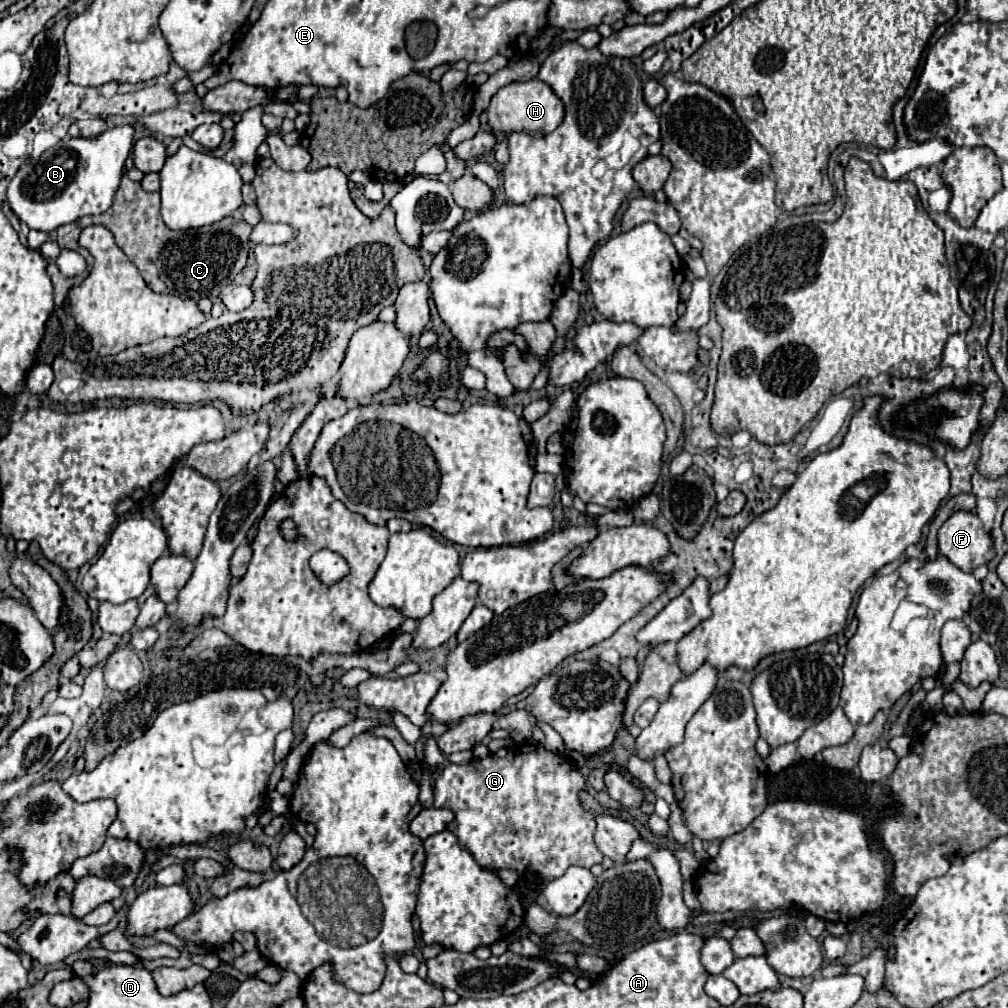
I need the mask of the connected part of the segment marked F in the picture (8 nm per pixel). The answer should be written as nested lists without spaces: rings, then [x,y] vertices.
[[[956,511],[938,531],[938,551],[962,571],[974,571],[994,557],[994,543],[974,511]]]

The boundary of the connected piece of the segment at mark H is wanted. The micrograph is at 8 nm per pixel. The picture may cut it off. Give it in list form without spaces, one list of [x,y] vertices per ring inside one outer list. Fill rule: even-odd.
[[[530,79],[526,83],[510,83],[506,87],[500,87],[498,93],[492,97],[488,107],[488,123],[494,133],[550,133],[554,131],[564,119],[564,103],[562,99],[552,91],[550,85],[546,85],[540,79]]]

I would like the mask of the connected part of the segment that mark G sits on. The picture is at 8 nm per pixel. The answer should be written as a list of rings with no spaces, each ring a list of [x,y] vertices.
[[[536,745],[510,747],[504,757],[488,755],[484,759],[472,759],[470,763],[444,765],[434,779],[434,807],[444,807],[454,813],[454,821],[448,831],[454,833],[464,849],[488,869],[510,867],[524,873],[530,865],[542,879],[556,879],[568,867],[592,867],[602,861],[602,853],[594,845],[594,817],[580,807],[578,791],[584,789],[584,777],[564,755],[556,755]]]

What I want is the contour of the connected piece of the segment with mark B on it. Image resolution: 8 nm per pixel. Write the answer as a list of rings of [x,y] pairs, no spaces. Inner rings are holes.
[[[116,125],[96,137],[70,137],[28,165],[22,165],[8,185],[10,209],[30,229],[54,231],[84,215],[102,215],[114,199],[124,161],[134,147],[134,125]]]

